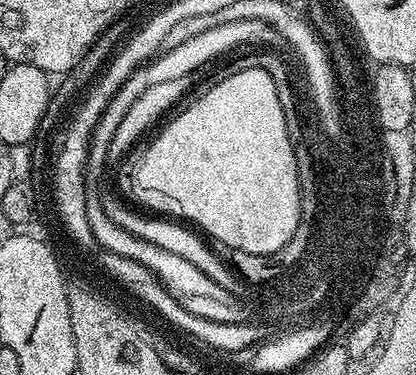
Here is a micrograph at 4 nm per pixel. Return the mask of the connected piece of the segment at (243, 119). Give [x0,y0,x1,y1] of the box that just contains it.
[132,68,300,253]

